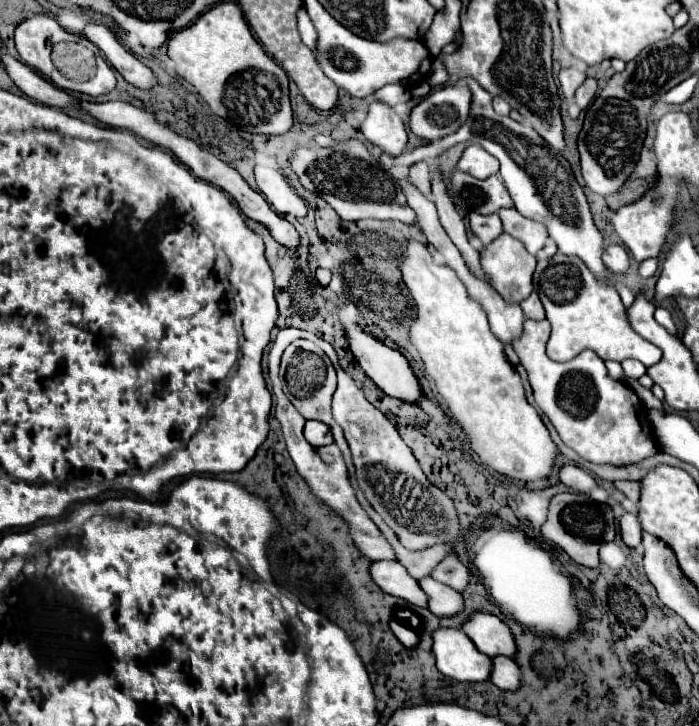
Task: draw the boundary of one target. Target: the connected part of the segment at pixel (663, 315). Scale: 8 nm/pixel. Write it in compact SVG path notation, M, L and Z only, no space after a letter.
M657 307L654 313L654 318L658 323L663 325L670 334L676 335L677 328L672 320L669 310L663 307Z

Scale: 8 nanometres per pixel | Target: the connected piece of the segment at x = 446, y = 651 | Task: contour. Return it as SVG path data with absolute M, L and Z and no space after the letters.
M437 628L433 632L433 654L437 658L437 668L443 676L459 682L483 682L491 674L491 662L485 654L477 652L477 646L455 628Z

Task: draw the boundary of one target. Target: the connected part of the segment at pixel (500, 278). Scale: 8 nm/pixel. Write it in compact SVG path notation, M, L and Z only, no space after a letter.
M501 234L497 240L493 240L493 244L485 246L481 250L481 266L483 270L489 274L491 286L503 296L503 300L507 302L523 302L531 292L533 292L533 272L535 272L535 256L531 256L523 242L509 236L509 234Z

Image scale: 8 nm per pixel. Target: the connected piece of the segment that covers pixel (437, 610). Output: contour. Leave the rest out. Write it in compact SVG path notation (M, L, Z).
M427 576L425 580L419 580L419 586L429 596L427 608L433 614L437 614L437 616L453 616L453 614L459 614L463 610L463 598L453 588L445 586L445 584L439 584L431 576Z

